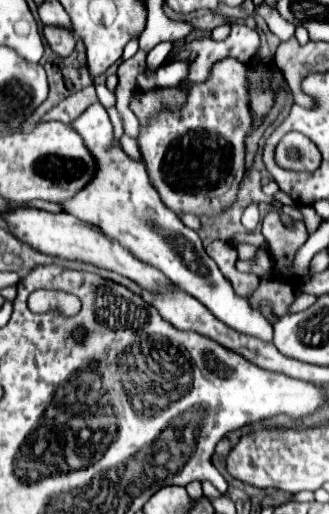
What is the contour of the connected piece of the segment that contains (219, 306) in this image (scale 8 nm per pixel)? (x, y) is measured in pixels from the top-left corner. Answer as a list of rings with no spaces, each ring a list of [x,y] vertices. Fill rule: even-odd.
[[[92,104],[72,128],[80,132],[92,156],[96,156],[98,172],[94,180],[80,190],[72,200],[64,202],[64,212],[98,226],[106,236],[118,240],[140,260],[162,270],[180,290],[202,302],[220,322],[242,332],[246,336],[256,336],[264,342],[272,342],[272,324],[248,302],[246,296],[234,292],[230,280],[220,272],[216,262],[206,254],[202,240],[194,230],[182,224],[182,220],[164,204],[152,188],[144,164],[130,158],[122,148],[114,146],[112,122],[102,104]]]

